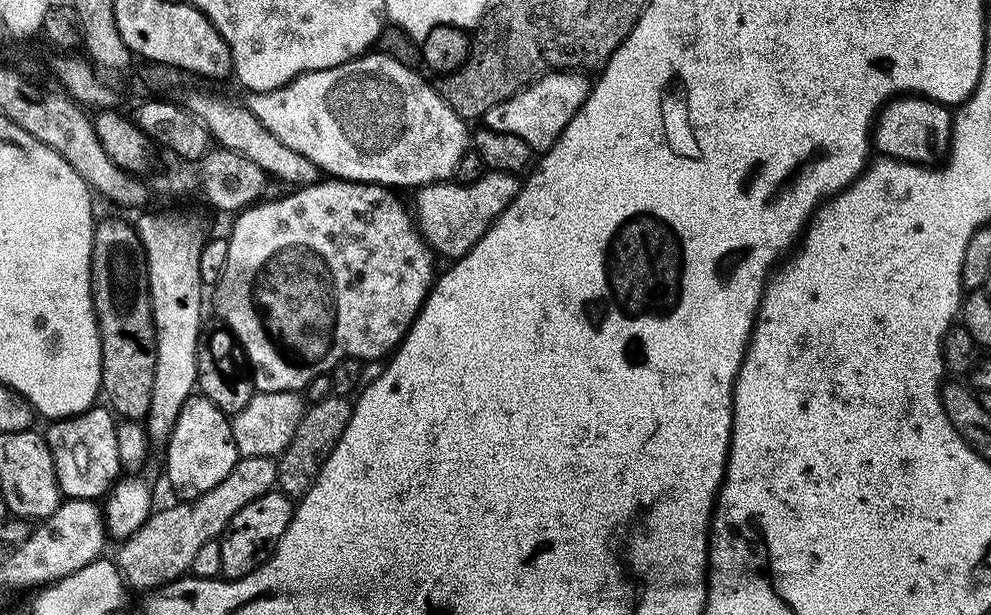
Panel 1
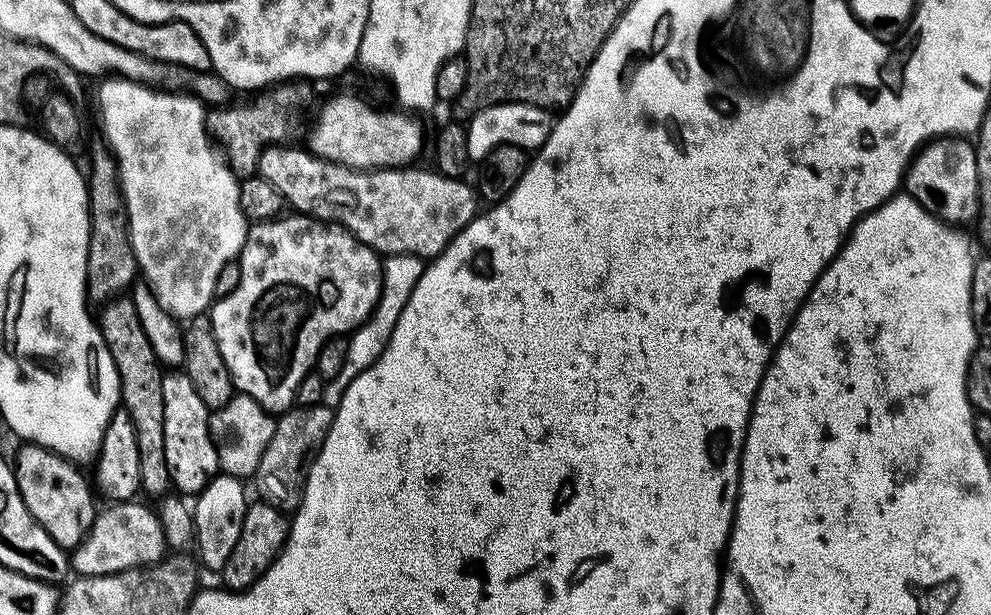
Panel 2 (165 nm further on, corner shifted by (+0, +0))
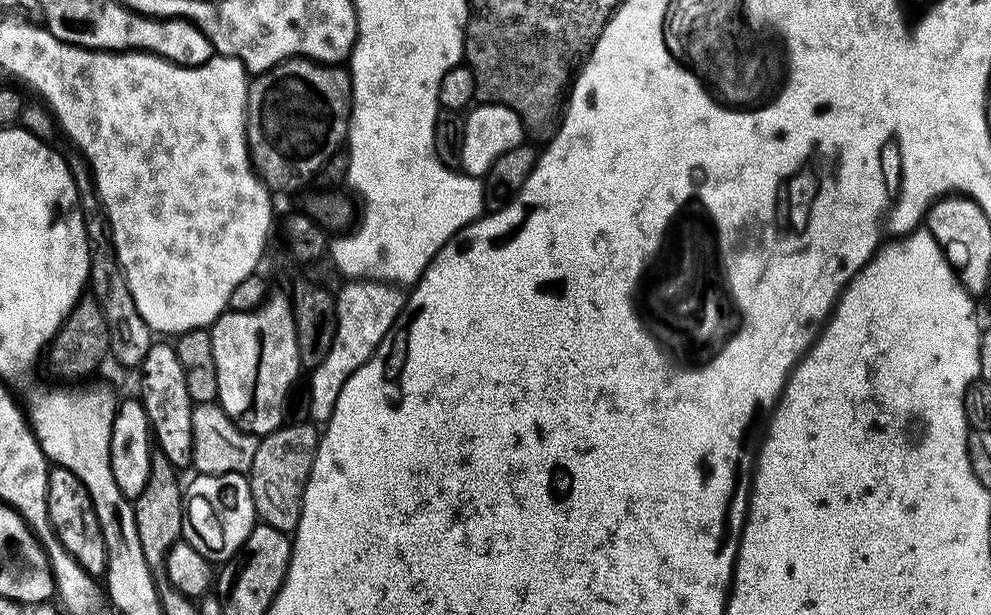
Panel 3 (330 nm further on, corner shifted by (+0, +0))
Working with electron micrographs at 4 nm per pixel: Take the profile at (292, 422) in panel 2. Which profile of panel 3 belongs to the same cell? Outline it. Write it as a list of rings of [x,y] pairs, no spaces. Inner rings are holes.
[[[288,422],[257,443],[254,462],[247,473],[248,485],[252,491],[257,517],[279,532],[295,533],[304,505],[304,488],[312,473],[312,463],[320,438],[321,433],[315,423]]]

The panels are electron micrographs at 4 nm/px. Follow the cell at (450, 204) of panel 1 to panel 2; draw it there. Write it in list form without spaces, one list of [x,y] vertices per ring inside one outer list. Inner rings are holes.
[[[273,146],[260,156],[258,175],[270,182],[278,194],[282,194],[285,205],[302,216],[315,216],[317,220],[326,220],[329,224],[341,224],[354,234],[366,246],[374,251],[390,256],[394,254],[414,254],[421,258],[435,258],[446,250],[446,246],[478,215],[478,192],[464,178],[444,176],[435,170],[427,172],[420,166],[403,168],[377,168],[361,170],[347,168],[344,164],[335,164],[321,160],[311,151],[300,146]]]

